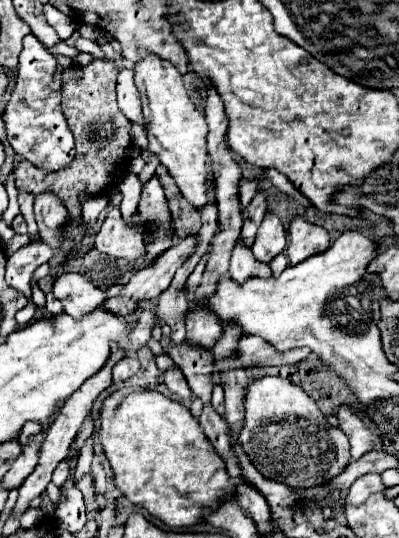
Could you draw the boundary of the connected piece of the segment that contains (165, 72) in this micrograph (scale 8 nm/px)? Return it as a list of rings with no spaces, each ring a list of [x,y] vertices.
[[[146,56],[142,62],[134,68],[136,76],[136,88],[142,100],[142,110],[146,116],[148,126],[148,150],[158,158],[162,166],[168,168],[170,176],[174,178],[176,186],[180,188],[180,194],[196,208],[204,208],[208,204],[208,150],[206,150],[206,134],[208,126],[204,120],[204,114],[196,110],[192,104],[192,98],[184,86],[182,76],[176,72],[174,64],[168,60],[162,60],[158,56]]]

